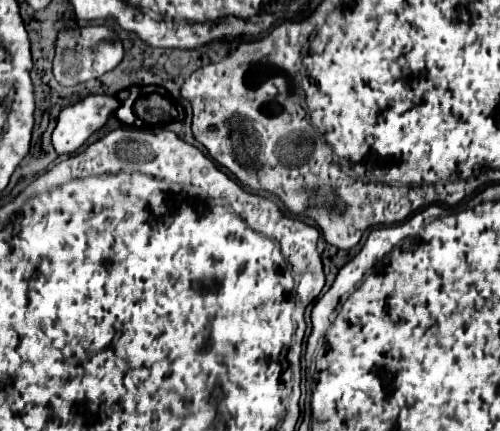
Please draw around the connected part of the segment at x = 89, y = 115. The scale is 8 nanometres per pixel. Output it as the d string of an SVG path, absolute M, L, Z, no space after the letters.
M90 94L84 100L68 106L58 116L58 126L52 134L52 144L58 154L76 152L96 130L100 130L118 108L120 100L106 94Z

